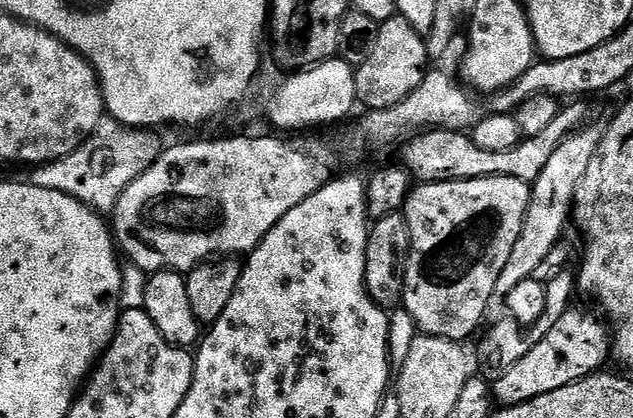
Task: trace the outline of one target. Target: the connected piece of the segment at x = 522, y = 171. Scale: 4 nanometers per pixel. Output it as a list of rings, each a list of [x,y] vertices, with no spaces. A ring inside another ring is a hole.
[[[574,100],[559,109],[556,120],[531,138],[523,138],[517,146],[508,148],[508,152],[488,152],[484,148],[476,148],[473,137],[460,130],[424,130],[415,134],[409,142],[401,147],[401,161],[411,179],[423,182],[459,182],[460,180],[476,180],[477,178],[515,178],[527,184],[533,184],[536,176],[548,164],[552,152],[560,148],[560,144],[569,134],[583,129],[591,121],[590,106],[586,100]]]

